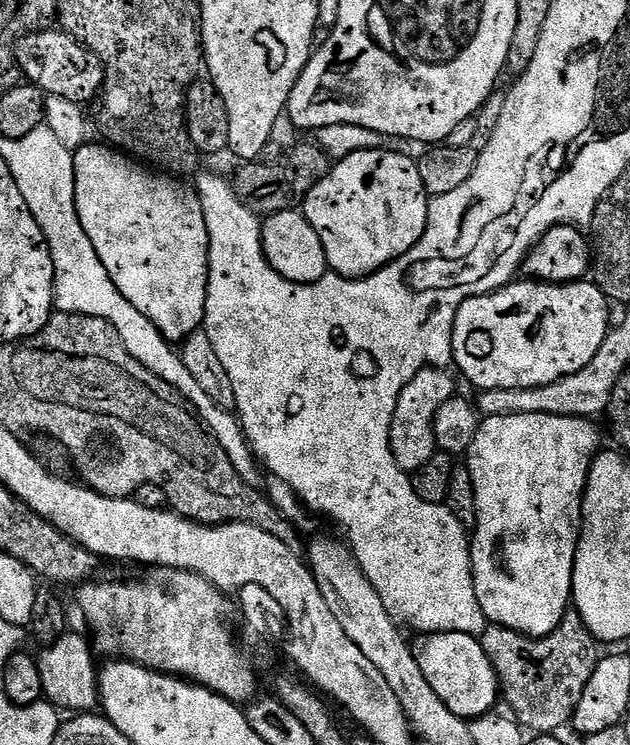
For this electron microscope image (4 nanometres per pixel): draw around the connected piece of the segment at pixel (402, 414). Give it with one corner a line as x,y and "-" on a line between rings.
424,368
398,394
394,414
390,422
390,450
394,462
404,472
417,472
438,450
436,447
436,415
442,406
454,395
452,380
443,368

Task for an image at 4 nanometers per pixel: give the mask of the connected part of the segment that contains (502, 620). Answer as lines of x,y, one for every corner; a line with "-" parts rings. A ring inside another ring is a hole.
542,414
485,416
481,419
478,430
474,434
474,442
466,453
466,466
470,470
470,478
474,482
474,494
476,495
476,527
470,536
474,594
478,594
478,606
488,624
501,624
503,628
520,632
523,636
549,636
560,625
565,614
570,611
572,575
584,510
584,487
588,485
588,471
592,465
592,459
602,448
600,432
592,424
595,423
583,416
546,418

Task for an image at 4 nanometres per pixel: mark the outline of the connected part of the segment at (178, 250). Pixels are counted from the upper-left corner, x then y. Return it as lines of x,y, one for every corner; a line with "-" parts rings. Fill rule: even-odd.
86,142
72,153
74,178
76,179
74,194
76,195
78,218
82,222
82,230
86,230
86,238
90,238
94,250
98,250
98,258
102,258
102,266
106,266
106,274
110,274
114,286
118,286
122,298
126,298
126,302
130,302
130,306
134,306
134,310
138,310
138,314
150,318
152,325
155,326
169,342
183,342
188,339
190,334
201,331
204,315
206,314
210,234
206,230
206,218
202,210
200,195
196,192
195,187
193,187
191,183
183,184
183,182
180,181
183,179
177,178
175,175
165,174
160,170
153,170
151,167
145,166
143,163
137,162
133,157
121,152
119,148
113,148
104,142
99,142
100,144
92,143
93,142

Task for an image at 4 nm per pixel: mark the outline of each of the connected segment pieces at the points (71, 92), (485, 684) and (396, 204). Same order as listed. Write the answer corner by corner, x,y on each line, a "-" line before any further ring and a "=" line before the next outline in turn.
45,30
29,32
16,42
16,67
27,83
38,87
48,96
66,98
81,106
95,101
104,88
104,67
90,49
83,48
69,32
=
434,632
423,637
418,644
416,661
426,674
426,682
446,702
446,710
458,714
469,722
493,711
498,699
496,671
486,658
486,650
477,637
461,632
=
383,148
362,150
335,161
332,169
310,190
302,202
304,217
314,226
322,242
329,269
337,276
359,280
382,270
390,262
402,258
422,238
428,225
428,191
422,186
420,165
397,152
385,152

